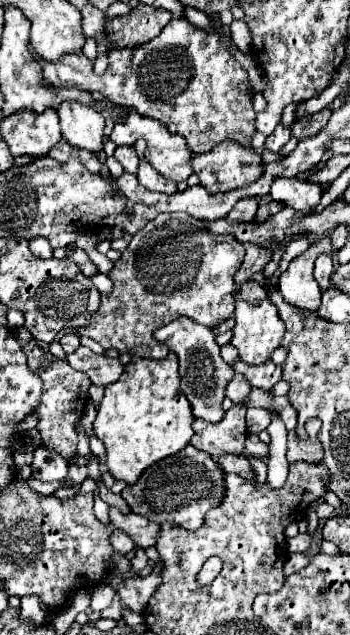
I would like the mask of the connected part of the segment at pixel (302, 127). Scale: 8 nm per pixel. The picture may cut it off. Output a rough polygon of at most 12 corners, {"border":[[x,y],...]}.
{"border":[[330,108],[304,116],[292,124],[292,134],[302,140],[326,126]]}

